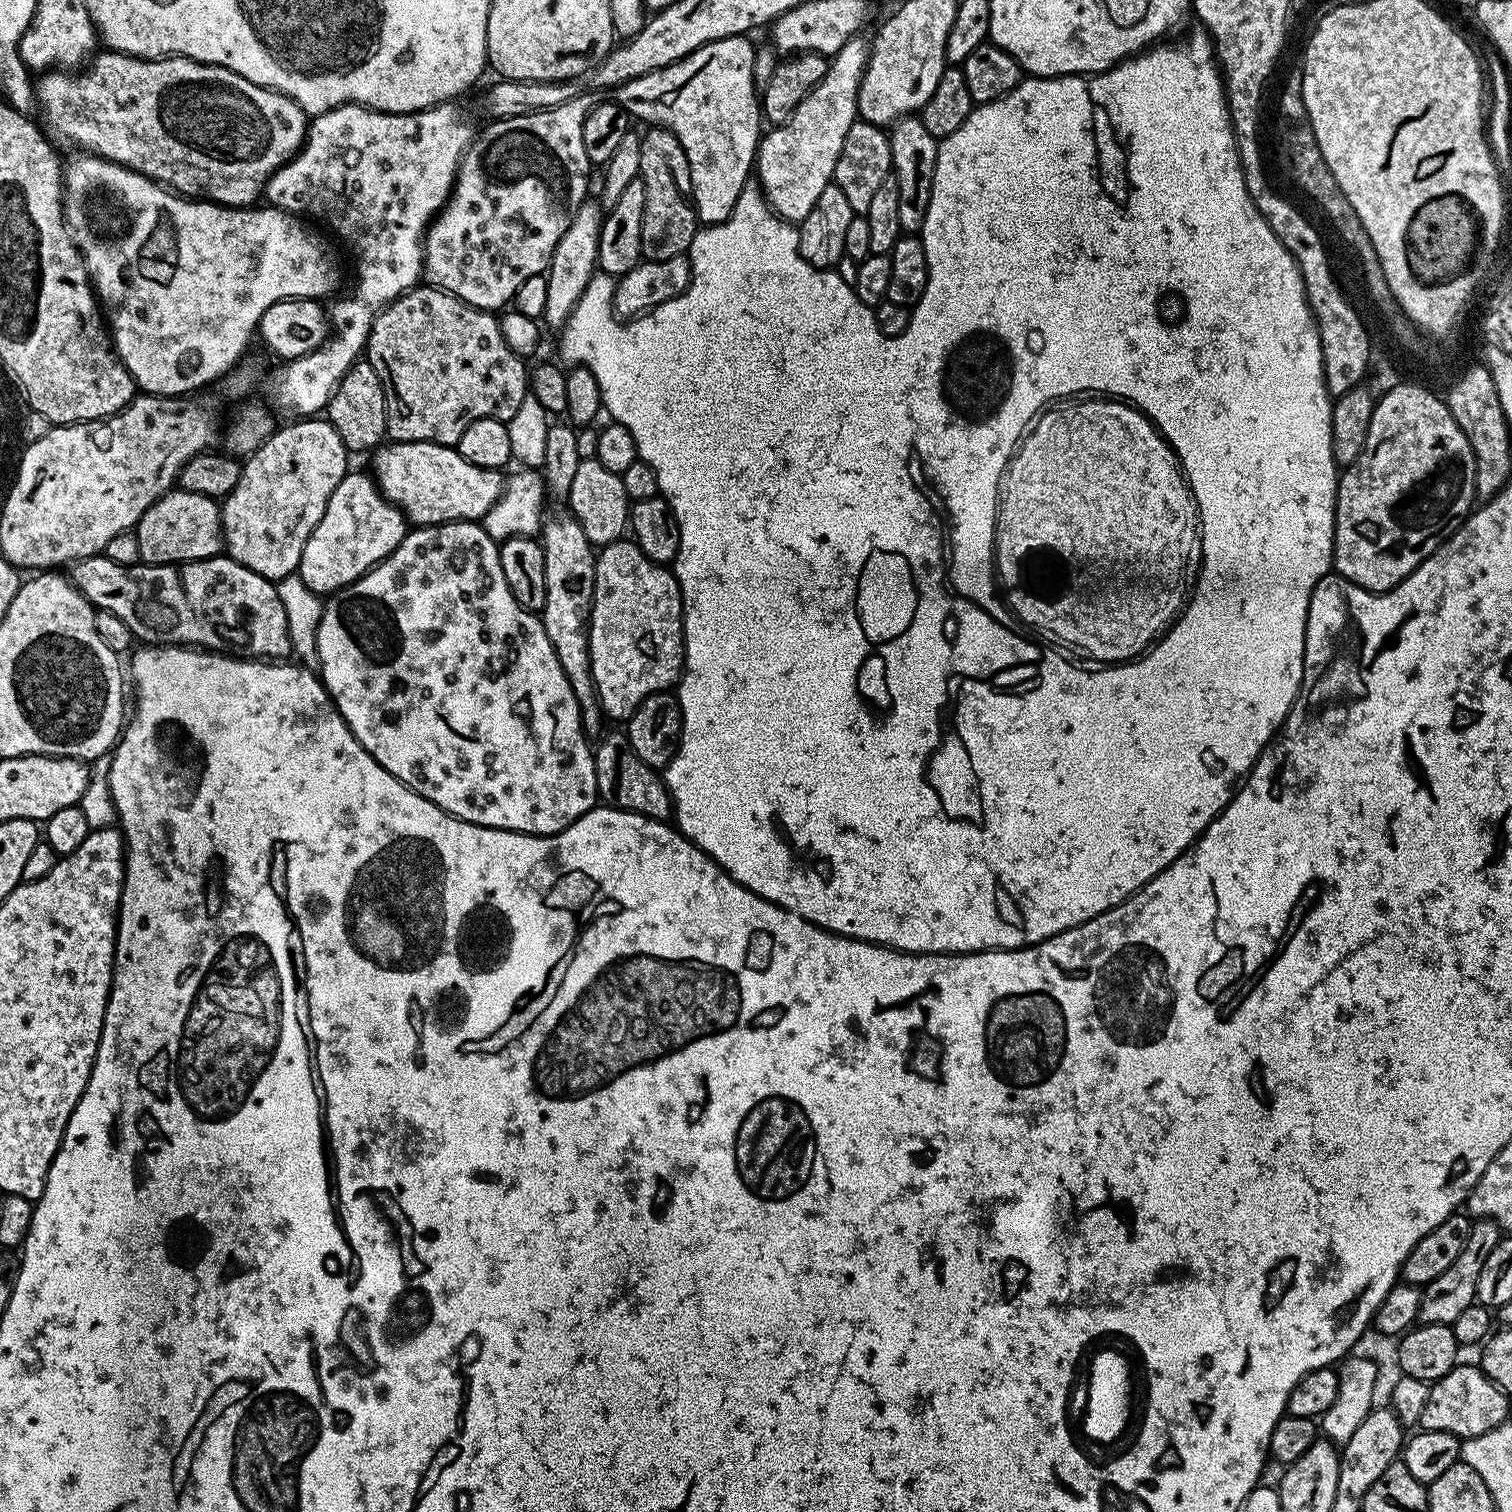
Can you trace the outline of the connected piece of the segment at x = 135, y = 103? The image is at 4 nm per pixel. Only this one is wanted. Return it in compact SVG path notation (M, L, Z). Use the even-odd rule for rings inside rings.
M100 50L91 57L90 63L79 74L69 74L64 70L48 70L41 76L44 77L41 80L39 77L34 84L36 103L39 111L44 111L45 121L43 120L43 123L46 128L46 123L48 123L47 131L57 141L60 139L68 144L77 144L80 147L77 149L93 156L101 156L104 160L121 164L123 168L129 168L138 174L148 176L157 184L162 184L165 188L185 198L207 198L211 203L223 204L226 208L246 208L255 205L259 201L256 199L261 199L263 190L268 185L268 179L300 151L301 146L304 145L304 138L308 135L309 117L286 94L275 92L273 88L258 86L250 82L250 78L242 78L242 74L234 74L234 70L226 70L226 66L203 64L197 60L191 60L189 56L141 58L127 56L125 52Z

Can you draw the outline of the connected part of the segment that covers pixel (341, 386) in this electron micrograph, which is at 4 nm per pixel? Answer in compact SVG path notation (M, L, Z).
M357 362L346 370L346 374L338 382L338 386L332 392L328 400L326 418L338 430L338 438L348 447L349 453L371 453L385 443L388 430L388 411L386 410L386 398L384 387L374 374L374 366L367 362Z

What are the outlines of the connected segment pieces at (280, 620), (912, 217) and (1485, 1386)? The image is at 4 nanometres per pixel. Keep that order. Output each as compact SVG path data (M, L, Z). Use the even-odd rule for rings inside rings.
M102 554L88 556L71 565L70 579L96 608L118 614L118 618L130 626L133 637L145 645L216 650L221 647L221 640L225 649L244 654L249 648L253 657L265 662L280 662L293 655L290 624L286 622L286 610L282 610L282 598L278 598L275 583L262 578L262 574L254 574L254 570L242 566L227 554L205 560L185 560L182 564L119 564L110 562L110 558Z
M919 115L904 116L891 125L890 154L892 155L891 175L898 182L898 222L901 233L916 234L926 222L926 210L930 206L930 190L934 186L934 166L938 162L940 145L937 137L922 126Z
M1460 1362L1429 1387L1429 1396L1418 1424L1423 1430L1442 1430L1469 1440L1478 1434L1486 1434L1486 1430L1494 1430L1494 1426L1509 1419L1508 1400L1509 1393L1490 1382L1490 1378L1475 1363Z

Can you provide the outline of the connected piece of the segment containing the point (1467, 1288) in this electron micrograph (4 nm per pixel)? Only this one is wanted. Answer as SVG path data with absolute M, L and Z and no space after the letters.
M1476 1218L1472 1220L1470 1238L1458 1254L1457 1260L1447 1268L1443 1274L1438 1274L1434 1282L1423 1285L1420 1293L1420 1318L1421 1324L1453 1324L1458 1314L1462 1313L1466 1307L1477 1303L1476 1291L1478 1290L1478 1278L1482 1274L1482 1266L1486 1258L1490 1258L1490 1250L1498 1246L1502 1239L1502 1229L1493 1220Z

